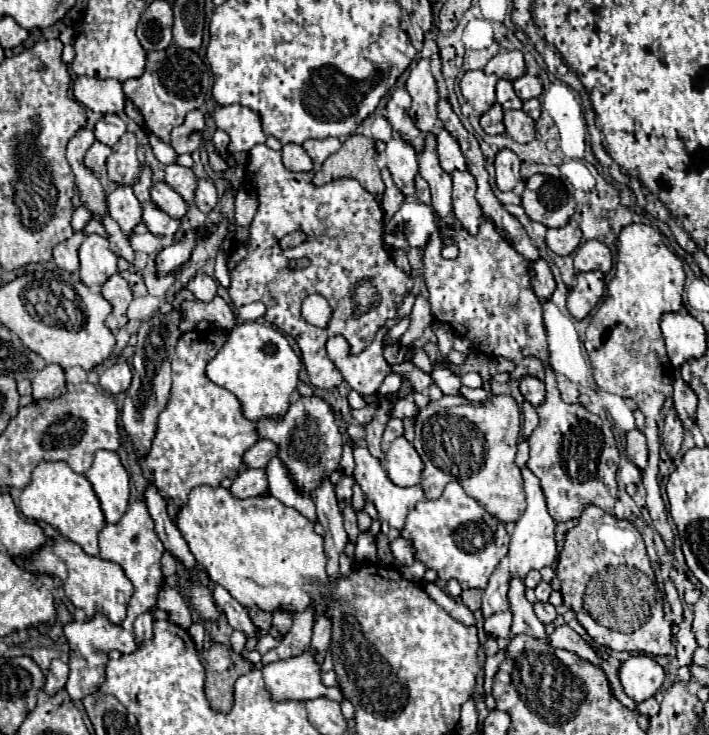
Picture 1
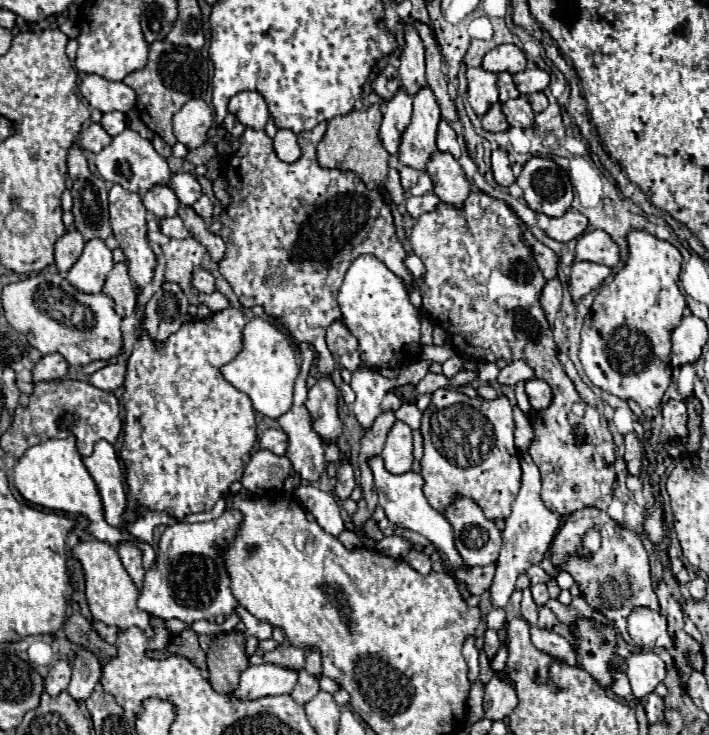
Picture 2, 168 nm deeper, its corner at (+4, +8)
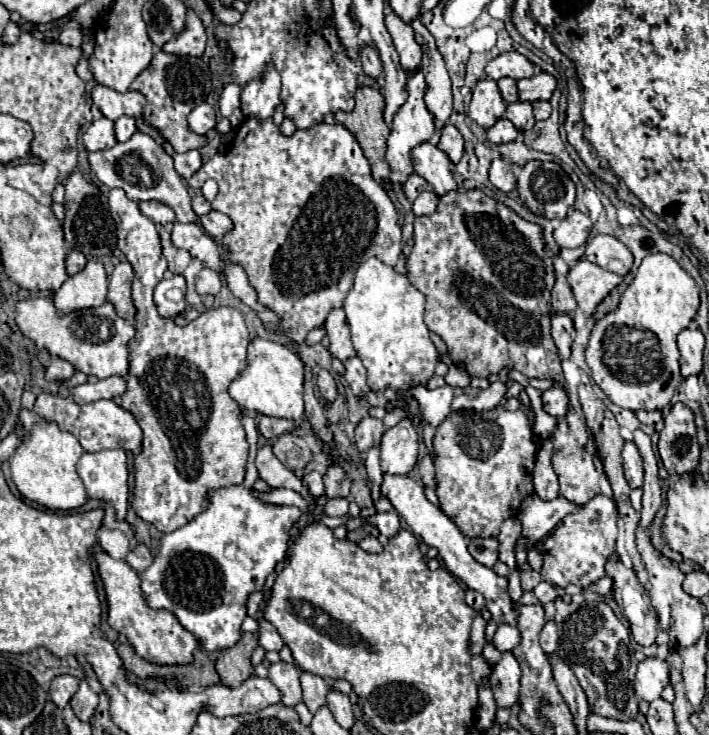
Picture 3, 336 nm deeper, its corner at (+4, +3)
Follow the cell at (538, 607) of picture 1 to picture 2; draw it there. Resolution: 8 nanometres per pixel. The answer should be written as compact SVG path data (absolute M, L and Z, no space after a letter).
M540 606L540 610L538 610L538 626L540 628L552 628L558 620L556 620L556 616L554 616L554 612L548 608L548 606Z

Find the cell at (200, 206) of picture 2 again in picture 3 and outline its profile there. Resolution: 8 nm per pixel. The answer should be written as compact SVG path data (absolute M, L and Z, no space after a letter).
M210 211L208 215L200 217L200 223L206 229L206 233L212 235L212 239L216 239L216 241L222 241L222 237L232 231L230 217L226 217L226 215L218 213L218 211Z

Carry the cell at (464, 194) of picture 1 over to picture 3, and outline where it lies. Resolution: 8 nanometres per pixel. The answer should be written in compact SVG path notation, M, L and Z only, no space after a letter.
M432 141L416 145L410 151L410 159L414 165L414 173L424 177L438 195L446 195L448 191L458 189L458 183L454 181L454 175L450 171L448 155Z

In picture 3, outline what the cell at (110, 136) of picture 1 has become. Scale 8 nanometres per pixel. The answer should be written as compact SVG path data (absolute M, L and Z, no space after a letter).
M120 117L116 121L116 139L118 141L128 141L136 133L136 121L132 117Z

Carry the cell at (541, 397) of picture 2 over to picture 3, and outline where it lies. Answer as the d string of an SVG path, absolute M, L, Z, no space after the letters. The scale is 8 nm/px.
M560 385L548 389L542 395L542 401L544 401L544 411L550 413L550 415L564 417L568 413L568 409L570 409L570 397L568 397L566 389L560 387Z

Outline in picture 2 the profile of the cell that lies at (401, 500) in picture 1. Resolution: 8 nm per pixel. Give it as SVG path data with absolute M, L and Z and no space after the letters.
M370 456L368 458L368 466L372 470L374 476L374 488L380 496L380 506L386 512L386 518L392 526L400 526L400 528L408 528L412 532L418 532L422 536L426 536L436 548L442 548L446 552L446 556L450 558L450 562L454 564L454 568L466 568L460 566L460 554L456 554L454 548L454 534L452 534L452 526L448 524L448 520L436 512L432 506L428 506L424 494L422 494L422 486L424 480L418 472L406 472L406 474L390 474L388 470L384 470L384 462L380 456Z

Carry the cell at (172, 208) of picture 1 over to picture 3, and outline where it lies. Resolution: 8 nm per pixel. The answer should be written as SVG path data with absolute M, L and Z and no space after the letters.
M142 201L140 203L140 211L150 217L154 223L160 223L160 225L168 225L168 223L174 223L176 215L170 207L162 205L162 203L152 203L152 201Z

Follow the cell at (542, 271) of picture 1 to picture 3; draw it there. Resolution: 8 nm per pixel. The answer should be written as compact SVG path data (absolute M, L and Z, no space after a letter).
M552 315L552 339L558 349L558 357L564 361L570 357L570 347L572 347L572 337L574 337L574 323L566 315Z

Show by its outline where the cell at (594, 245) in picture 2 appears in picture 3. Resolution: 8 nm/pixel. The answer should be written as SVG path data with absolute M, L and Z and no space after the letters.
M596 235L586 245L586 257L594 265L622 277L632 269L632 263L634 263L630 249L612 235Z

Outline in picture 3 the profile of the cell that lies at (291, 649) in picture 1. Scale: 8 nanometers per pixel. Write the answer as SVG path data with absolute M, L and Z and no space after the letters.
M274 663L268 669L268 679L280 689L282 699L280 703L286 707L294 707L302 701L302 689L300 689L300 669L294 663Z

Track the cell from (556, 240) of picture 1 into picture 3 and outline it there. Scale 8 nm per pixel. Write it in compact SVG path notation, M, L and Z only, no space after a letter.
M570 209L570 213L560 221L560 227L554 231L554 239L560 247L580 247L588 241L590 229L590 217L578 209Z

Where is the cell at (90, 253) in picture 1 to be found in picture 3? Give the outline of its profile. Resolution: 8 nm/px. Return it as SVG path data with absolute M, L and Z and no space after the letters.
M90 259L88 265L74 277L68 277L64 285L52 295L56 313L68 315L72 311L100 307L106 301L108 277L104 265L96 259Z

